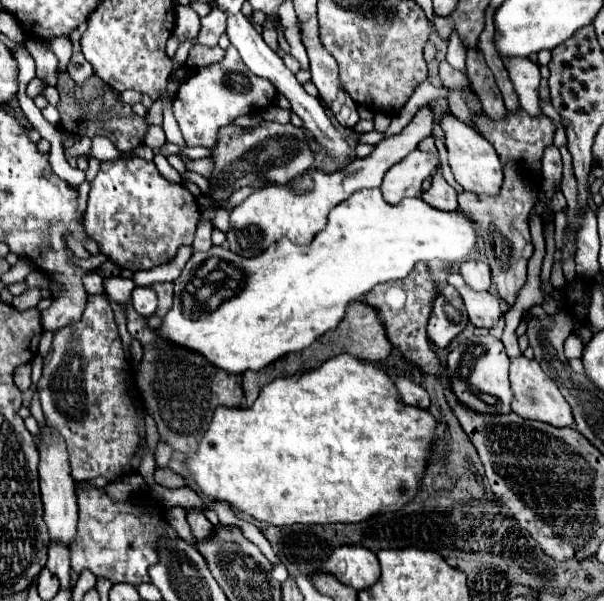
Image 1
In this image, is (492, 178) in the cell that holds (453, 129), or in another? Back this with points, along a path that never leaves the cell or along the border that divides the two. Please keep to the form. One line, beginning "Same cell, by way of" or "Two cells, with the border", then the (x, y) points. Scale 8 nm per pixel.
Same cell, by way of (468, 157)

